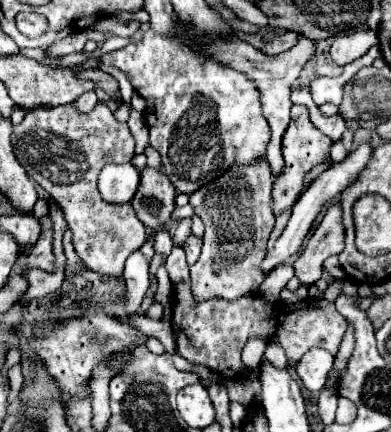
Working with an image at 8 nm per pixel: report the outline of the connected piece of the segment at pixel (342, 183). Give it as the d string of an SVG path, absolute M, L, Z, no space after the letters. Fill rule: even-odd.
M362 143L362 145L360 145L354 153L350 153L342 163L334 163L328 171L324 171L324 173L310 185L310 189L302 193L302 197L296 201L296 205L294 205L294 209L292 209L292 217L290 217L290 221L288 221L284 233L282 233L282 235L278 237L278 241L274 243L274 249L268 251L266 257L264 257L264 261L260 263L264 275L270 273L274 267L282 265L282 263L284 263L290 255L294 255L296 251L300 251L300 247L302 247L302 243L304 243L304 239L306 239L306 235L308 235L312 223L316 221L318 213L322 211L322 207L324 207L326 203L330 203L330 201L334 201L334 199L356 179L356 175L366 167L370 155L372 155L372 147L370 147L368 143Z

